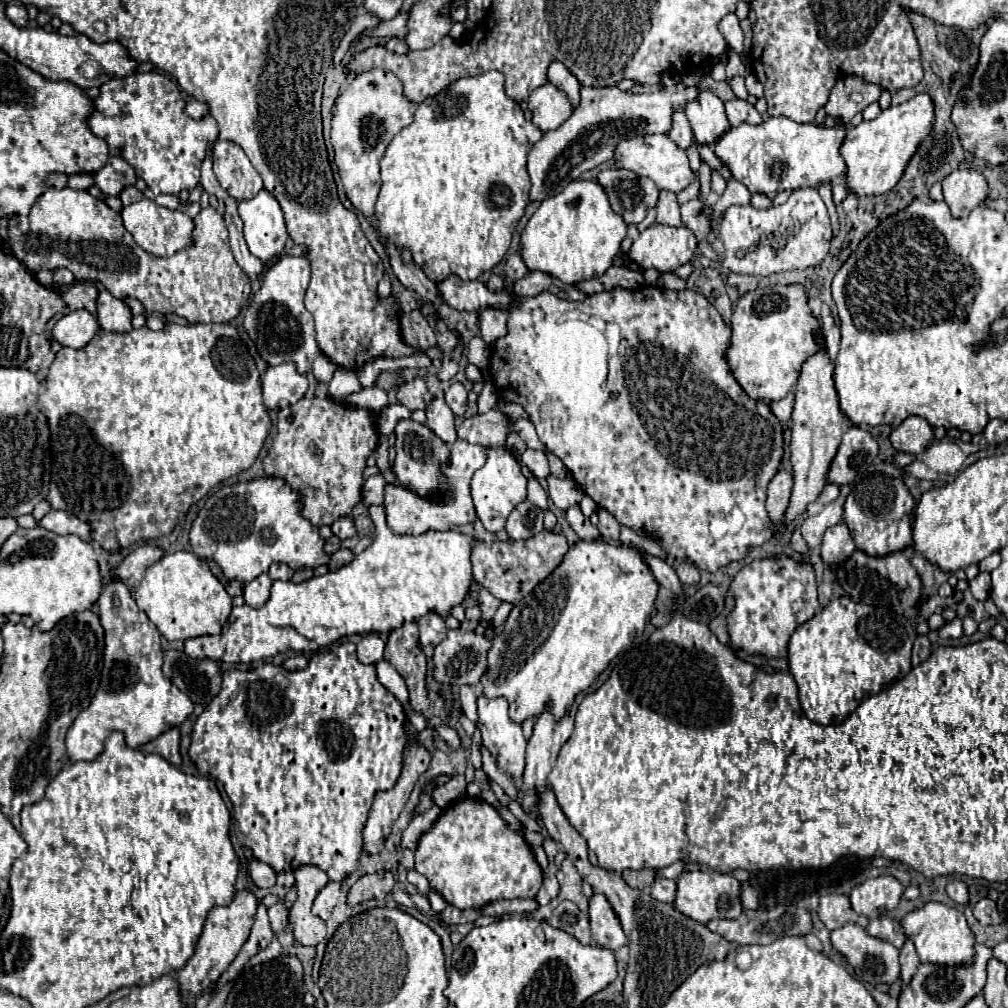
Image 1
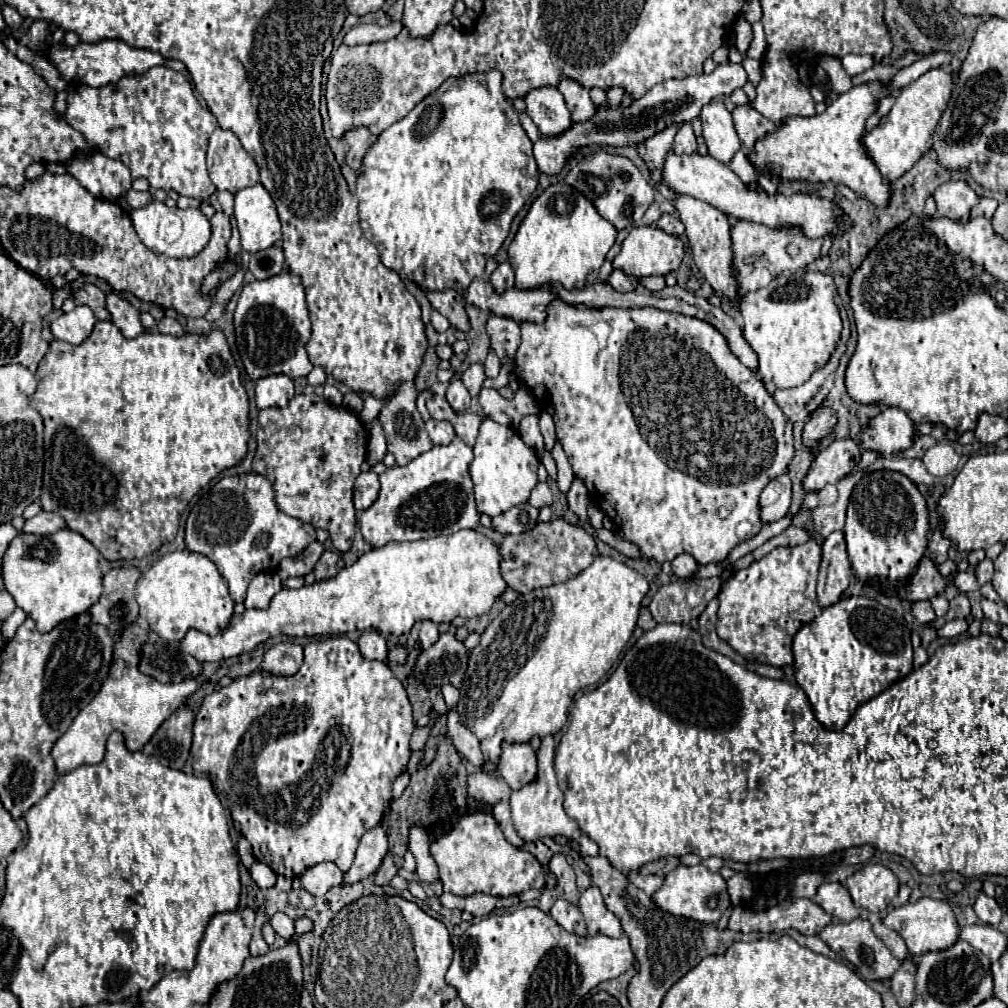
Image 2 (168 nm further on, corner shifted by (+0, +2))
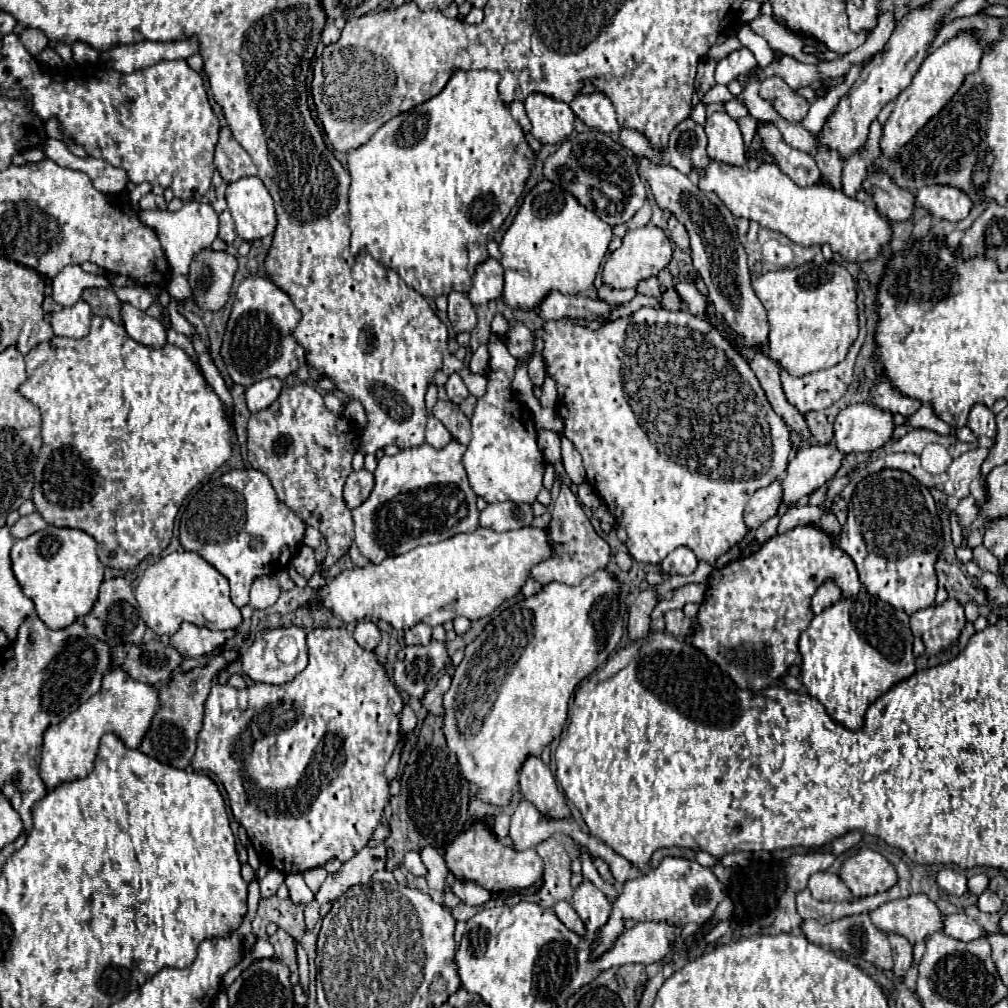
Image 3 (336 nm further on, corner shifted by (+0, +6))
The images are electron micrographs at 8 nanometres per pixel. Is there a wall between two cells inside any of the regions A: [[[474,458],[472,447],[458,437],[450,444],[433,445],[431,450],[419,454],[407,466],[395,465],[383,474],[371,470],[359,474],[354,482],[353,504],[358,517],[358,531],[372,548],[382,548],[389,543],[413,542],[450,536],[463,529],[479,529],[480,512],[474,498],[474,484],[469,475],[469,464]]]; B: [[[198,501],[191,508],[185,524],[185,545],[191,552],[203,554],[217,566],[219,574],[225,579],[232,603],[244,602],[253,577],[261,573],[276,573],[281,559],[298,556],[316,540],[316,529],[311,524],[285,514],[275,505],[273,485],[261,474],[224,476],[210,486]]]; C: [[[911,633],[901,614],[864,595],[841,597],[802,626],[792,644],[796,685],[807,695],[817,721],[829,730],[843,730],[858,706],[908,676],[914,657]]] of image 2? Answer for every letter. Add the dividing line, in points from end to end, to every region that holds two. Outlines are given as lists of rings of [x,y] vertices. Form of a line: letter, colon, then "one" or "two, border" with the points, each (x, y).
A: two, border (378, 475), (378, 495), (365, 509), (357, 513)
B: one
C: one

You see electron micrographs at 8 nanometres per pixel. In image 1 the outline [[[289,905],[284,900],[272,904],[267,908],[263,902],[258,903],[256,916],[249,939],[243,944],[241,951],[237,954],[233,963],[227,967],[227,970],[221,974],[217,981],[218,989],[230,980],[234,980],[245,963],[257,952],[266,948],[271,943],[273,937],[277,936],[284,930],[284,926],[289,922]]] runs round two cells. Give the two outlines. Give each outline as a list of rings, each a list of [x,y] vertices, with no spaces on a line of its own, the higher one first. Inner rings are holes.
[[[284,900],[272,904],[268,908],[269,921],[271,929],[274,930],[275,936],[284,930],[284,926],[289,922],[289,905]]]
[[[260,901],[249,939],[245,941],[245,944],[243,944],[241,951],[239,951],[235,960],[233,960],[233,963],[221,974],[217,981],[218,989],[224,986],[224,984],[228,984],[230,980],[234,980],[240,970],[244,968],[245,963],[247,963],[252,956],[256,956],[257,952],[266,948],[267,945],[271,943],[273,937],[275,937],[275,933],[274,930],[271,929],[268,908]]]

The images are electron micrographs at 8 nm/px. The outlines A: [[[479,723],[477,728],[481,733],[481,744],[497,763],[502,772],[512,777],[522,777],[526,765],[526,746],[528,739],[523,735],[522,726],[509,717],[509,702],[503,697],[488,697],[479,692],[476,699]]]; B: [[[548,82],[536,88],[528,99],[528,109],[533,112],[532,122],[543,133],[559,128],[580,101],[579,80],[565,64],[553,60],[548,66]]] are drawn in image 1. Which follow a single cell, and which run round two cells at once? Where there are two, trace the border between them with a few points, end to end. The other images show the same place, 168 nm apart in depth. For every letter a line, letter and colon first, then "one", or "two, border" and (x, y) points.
A: one
B: two, border (548, 82), (550, 81), (556, 85), (574, 106)

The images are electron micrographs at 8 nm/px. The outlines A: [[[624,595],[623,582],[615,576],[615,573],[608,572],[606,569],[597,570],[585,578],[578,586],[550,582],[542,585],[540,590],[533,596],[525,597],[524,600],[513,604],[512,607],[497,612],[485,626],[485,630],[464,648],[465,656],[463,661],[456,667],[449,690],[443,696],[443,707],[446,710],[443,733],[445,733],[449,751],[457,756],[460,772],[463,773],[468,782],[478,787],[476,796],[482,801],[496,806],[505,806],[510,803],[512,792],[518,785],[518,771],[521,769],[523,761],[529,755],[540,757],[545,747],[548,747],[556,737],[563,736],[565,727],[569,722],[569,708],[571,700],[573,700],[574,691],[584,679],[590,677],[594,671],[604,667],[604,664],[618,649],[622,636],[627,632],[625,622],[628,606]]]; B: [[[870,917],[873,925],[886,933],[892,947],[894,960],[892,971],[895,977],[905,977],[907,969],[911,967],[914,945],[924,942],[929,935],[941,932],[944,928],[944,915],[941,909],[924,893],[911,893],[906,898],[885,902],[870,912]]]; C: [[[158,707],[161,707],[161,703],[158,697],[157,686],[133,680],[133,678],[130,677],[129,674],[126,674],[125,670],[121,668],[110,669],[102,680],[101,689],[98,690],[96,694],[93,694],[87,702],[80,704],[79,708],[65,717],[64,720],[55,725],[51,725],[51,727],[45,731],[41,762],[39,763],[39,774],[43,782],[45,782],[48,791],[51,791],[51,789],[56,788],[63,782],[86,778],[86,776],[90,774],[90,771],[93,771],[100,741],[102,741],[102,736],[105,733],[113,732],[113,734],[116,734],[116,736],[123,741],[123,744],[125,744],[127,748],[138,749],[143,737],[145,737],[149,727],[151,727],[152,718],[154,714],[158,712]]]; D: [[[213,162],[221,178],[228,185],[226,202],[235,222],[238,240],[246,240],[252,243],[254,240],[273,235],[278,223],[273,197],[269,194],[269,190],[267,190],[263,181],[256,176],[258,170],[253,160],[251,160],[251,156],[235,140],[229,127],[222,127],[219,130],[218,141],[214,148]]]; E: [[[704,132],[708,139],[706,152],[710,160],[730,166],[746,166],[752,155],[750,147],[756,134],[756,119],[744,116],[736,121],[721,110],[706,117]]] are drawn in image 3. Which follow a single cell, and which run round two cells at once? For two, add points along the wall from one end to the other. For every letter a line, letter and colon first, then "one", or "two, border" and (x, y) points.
A: one
B: two, border (886, 933), (888, 931), (899, 933), (913, 945)
C: one
D: two, border (255, 175), (239, 177), (228, 185)
E: two, border (736, 121), (741, 133), (743, 152), (747, 159)

